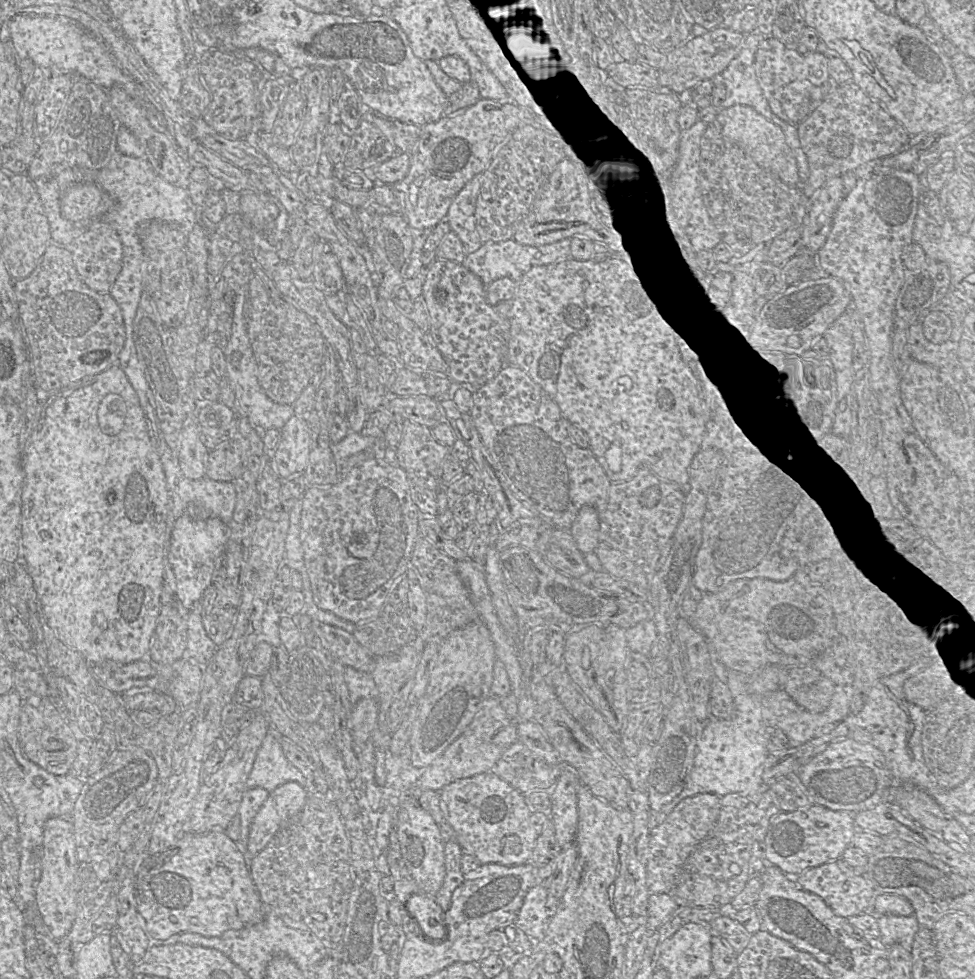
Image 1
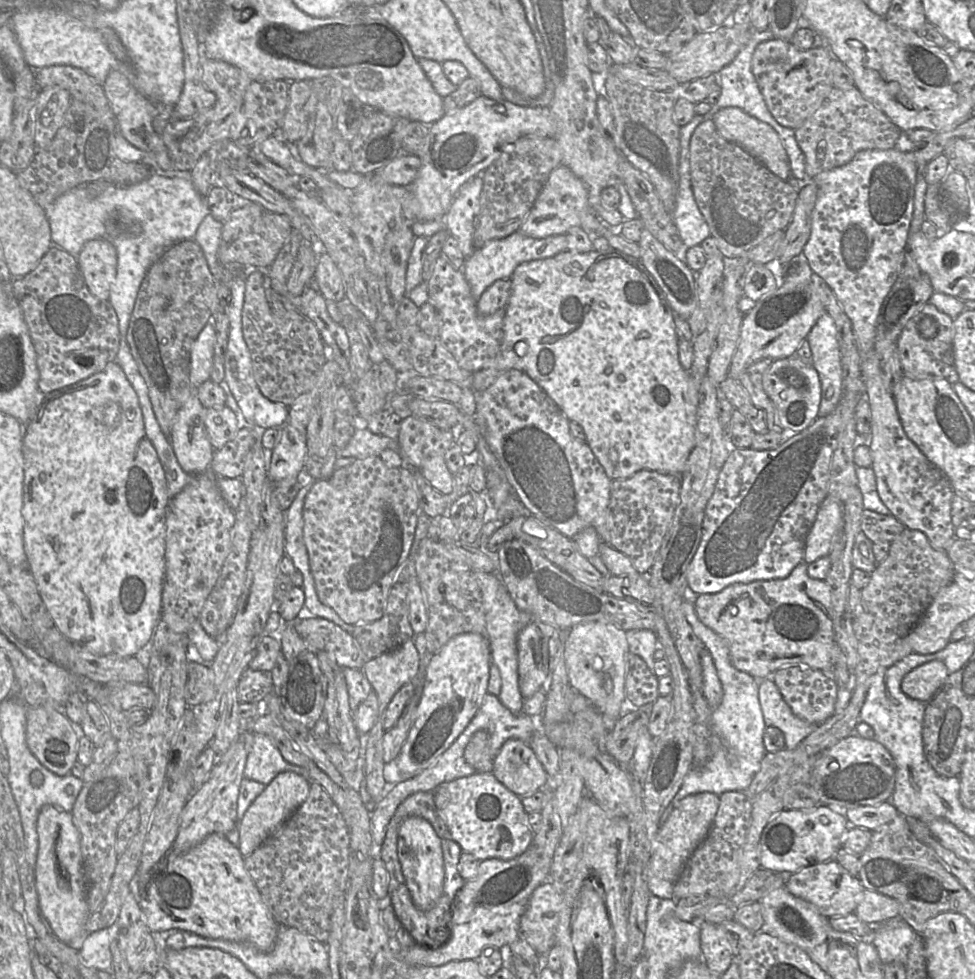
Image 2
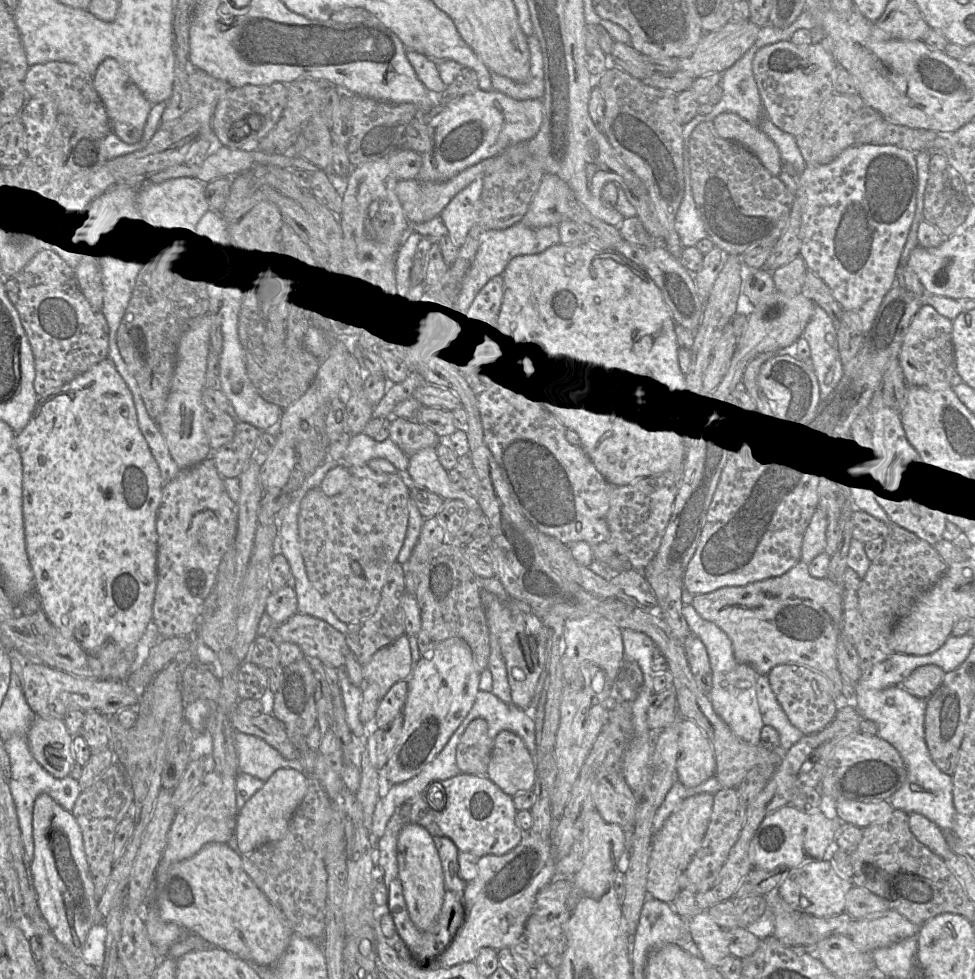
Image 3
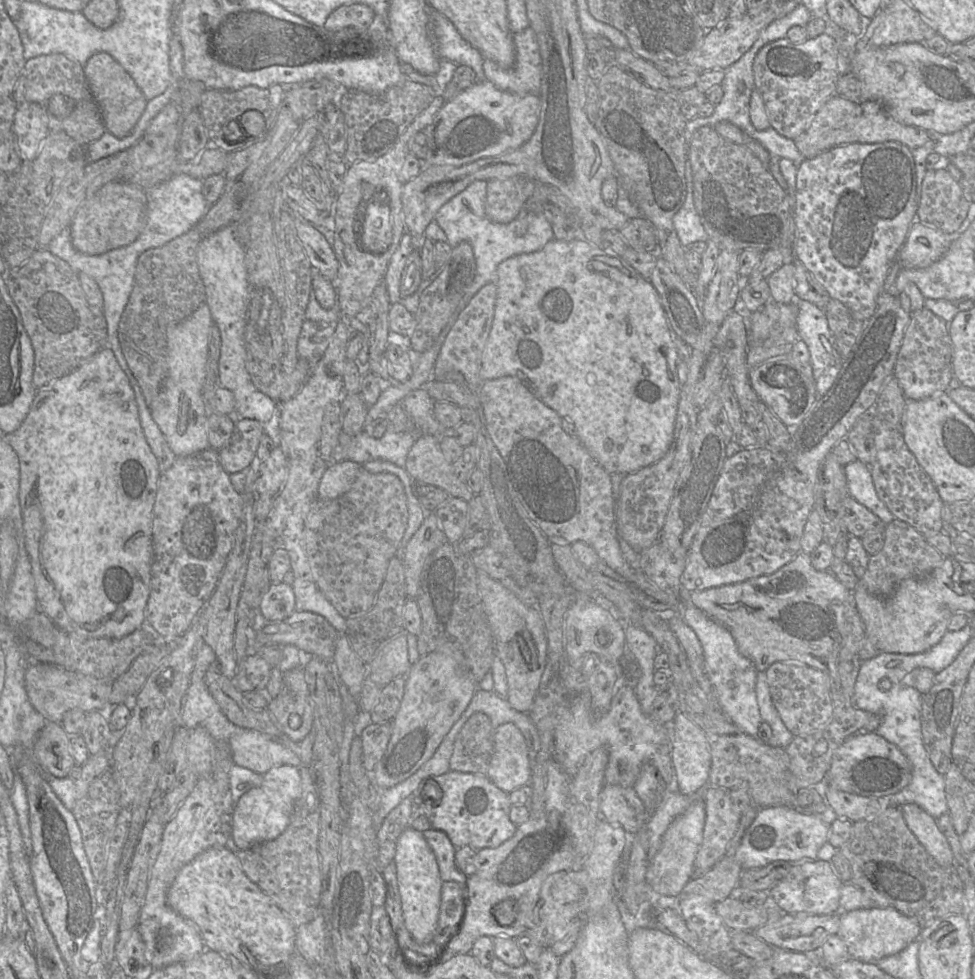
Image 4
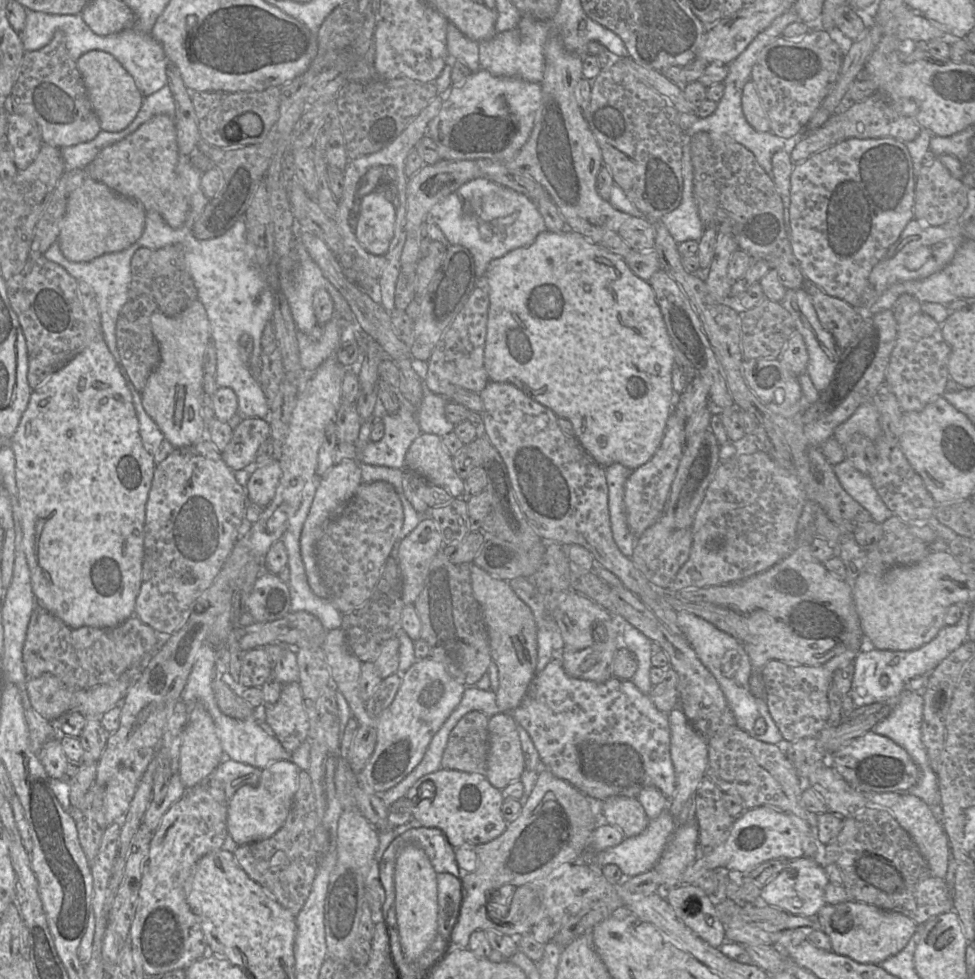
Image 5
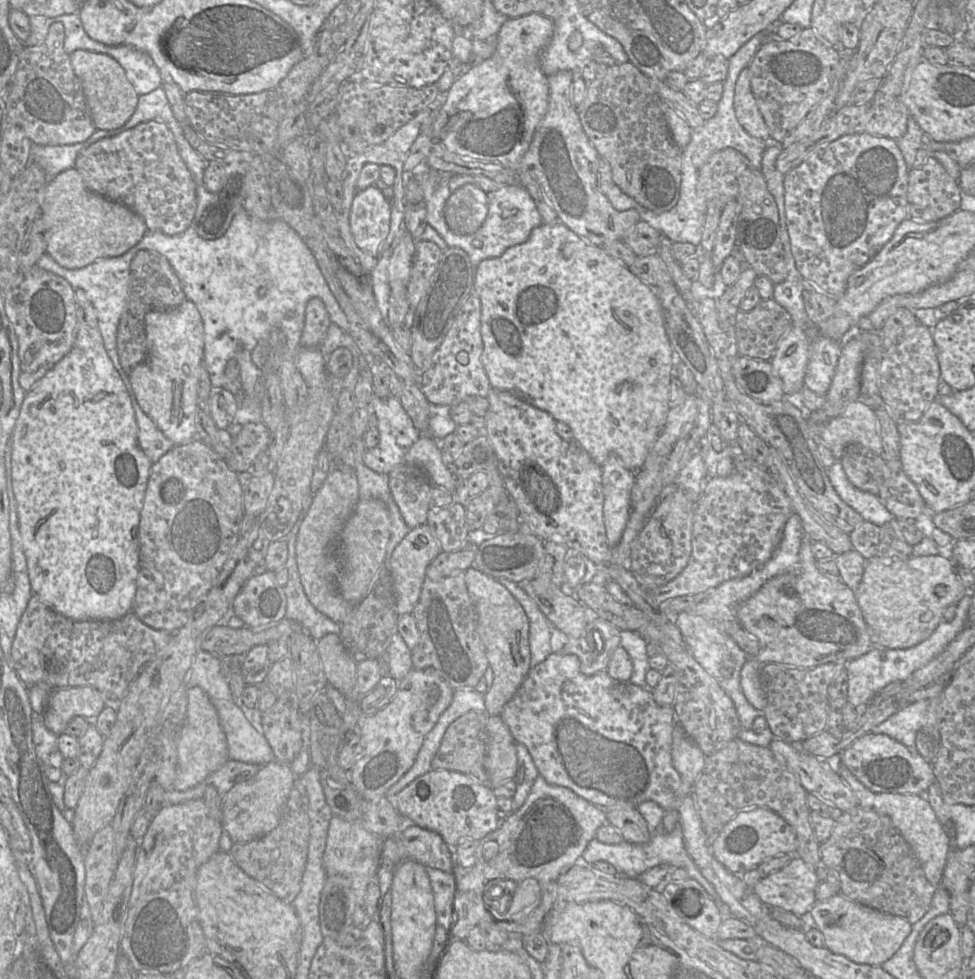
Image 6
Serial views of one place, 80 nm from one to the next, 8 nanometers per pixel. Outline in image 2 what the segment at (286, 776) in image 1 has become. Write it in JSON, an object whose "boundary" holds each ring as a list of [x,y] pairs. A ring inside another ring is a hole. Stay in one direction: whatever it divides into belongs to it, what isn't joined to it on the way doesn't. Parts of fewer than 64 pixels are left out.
{"boundary":[[[254,734],[244,777],[268,785],[279,773],[285,771],[295,772],[308,780],[306,768],[287,762],[267,735]]]}

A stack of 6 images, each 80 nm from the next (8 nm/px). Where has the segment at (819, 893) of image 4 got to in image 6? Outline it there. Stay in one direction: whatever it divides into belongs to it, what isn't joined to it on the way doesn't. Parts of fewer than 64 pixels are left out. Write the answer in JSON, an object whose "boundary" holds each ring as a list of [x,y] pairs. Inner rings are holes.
{"boundary":[[[792,855],[790,862],[785,867],[762,877],[753,890],[769,907],[779,907],[803,916],[810,913],[817,901],[815,890],[819,882],[816,868],[808,865],[798,855]]]}

